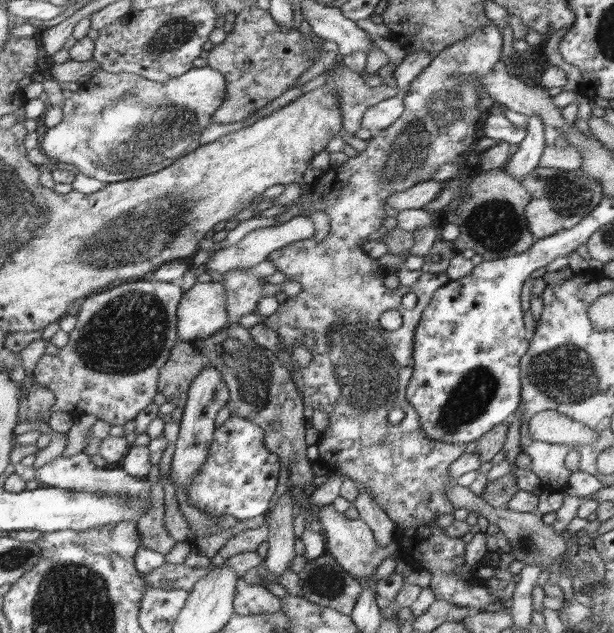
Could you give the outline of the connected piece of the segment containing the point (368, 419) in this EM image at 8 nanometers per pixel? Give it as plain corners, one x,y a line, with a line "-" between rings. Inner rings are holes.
489,20
489,23
487,23
485,27
473,31
473,33
471,33
469,37
463,39
463,41
459,41
459,43
455,43
455,45
449,46
447,49
441,50
439,53
433,55
431,64
429,64
429,66
413,80
409,90
404,94
404,111
401,118
386,130
373,134
373,137
366,142
367,147
365,150
360,152
356,157
349,157
347,162
343,163
341,166
330,166
323,171
319,178
311,185
312,193
309,198
309,200
311,200
309,204
311,204
313,210
322,210
323,212
326,212
329,217
330,231
321,242
317,242
315,237
309,237
308,239
295,241
290,245
275,249
274,251
271,251
271,254
267,255
266,259
271,260
271,262
277,266
277,271
282,272
287,281
299,282
299,284
302,285
301,292
294,297
289,297
287,301
281,303
274,314
266,317
259,314
260,323
272,328
272,330
277,332
280,340
282,340
281,351
289,352
291,355
292,349
295,346
303,345
306,346
307,350
312,354
309,366
293,370
290,363
289,369
290,378
293,379
295,386
302,394
304,406
309,406
309,408
313,408
313,410
323,410
323,412
327,412
329,425
322,432
321,438
319,438
316,443
319,451
319,462
322,462
326,466
327,471
341,472
341,476
345,477
345,479
351,479
357,487
363,487
363,489
369,487
369,493
371,493
371,497
373,497
375,503
377,503
377,505
389,516
389,519
393,520
395,527
401,532
401,536
403,536
403,540
397,542
397,544
399,544
399,549
401,548
401,554
406,559
406,562
414,565
414,567
419,570
424,569
431,572
430,588
434,592
436,600
445,600
457,607
468,608
472,612
478,613
489,611
491,607
493,607
493,609
503,607
503,603
496,600
492,591
485,587
484,580
473,576
472,570
471,575
469,576
455,574
457,568
463,568
463,566
467,564
467,562
465,562
465,542
461,540
461,537
449,538
449,536
445,536
443,528
439,528
439,526
435,524
435,518
437,518
437,516
449,514
449,510
454,512
453,504
451,504
447,496
445,496
445,489
457,484
456,480
449,480
449,466
457,462
459,458
464,457
463,452
465,452
466,444
448,443
429,438
428,434
422,429
420,415
408,401
407,397
408,382
412,380
412,373
415,369
415,330
417,323
421,320
423,309
429,304
433,293
438,288
447,284
449,280
444,273
429,274
429,272
427,272
427,274
425,274
425,272
422,272
421,290
417,290
419,302
417,301
417,306
412,310
405,309
401,303
401,298
385,298
385,296
391,296
391,294
395,294
396,292
394,289
383,286
385,270
379,268
379,264
377,264
375,258
371,258
365,250
361,250
361,244
363,244
363,240
365,240
371,232
375,232
375,230
379,230
379,228
383,226
383,218
387,218
387,214
385,214
385,202
388,202
392,194
403,192
404,190
417,185
419,182
431,180
435,168
439,168
439,166
443,166
443,164
451,163
451,160
455,160
457,156
465,154
465,152
475,144
477,132
479,132
479,122
481,122
481,112
479,112
479,107
477,107
477,100
479,100
477,94
479,94
479,88
475,88
475,85
470,85
469,83
462,83
460,79
461,77
465,77
465,79
475,79
475,77
485,77
485,75
491,73
491,71
495,69
496,64
501,62
501,59
503,58
502,44
503,38
501,28
499,28
496,22
-
386,310
399,311
399,314
401,314
403,319
403,326
401,326
401,328
397,328
397,330
385,330
385,328
381,328
379,318
381,318
381,314

